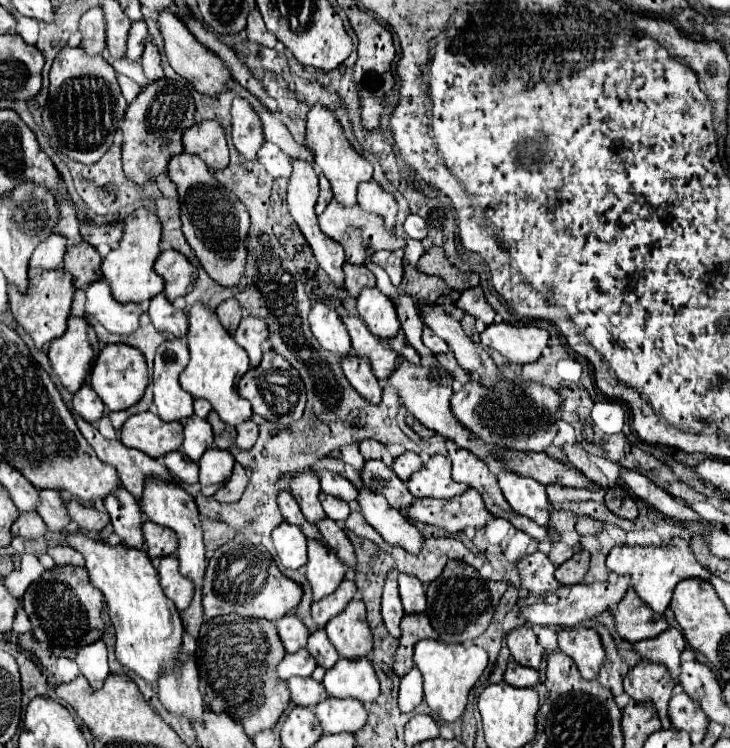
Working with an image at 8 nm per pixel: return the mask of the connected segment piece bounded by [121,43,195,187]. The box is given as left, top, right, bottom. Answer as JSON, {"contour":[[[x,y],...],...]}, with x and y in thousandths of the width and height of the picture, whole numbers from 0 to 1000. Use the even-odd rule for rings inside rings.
{"contour":[[[207,57],[199,60],[193,87],[199,103],[210,111],[204,111],[190,124],[190,130],[177,140],[171,151],[171,162],[166,170],[168,175],[166,213],[174,239],[196,250],[204,242],[215,242],[221,231],[229,231],[229,221],[240,205],[251,205],[248,183],[253,172],[259,172],[259,167],[267,167],[267,138],[256,114],[251,114],[248,108],[223,106],[221,76],[215,63],[210,63]]]}

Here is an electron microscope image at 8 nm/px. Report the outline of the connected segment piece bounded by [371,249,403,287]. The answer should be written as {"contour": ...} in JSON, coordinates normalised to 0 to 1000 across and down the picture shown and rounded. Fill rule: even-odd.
{"contour":[[[544,333],[544,336],[516,336],[511,338],[508,349],[527,360],[530,368],[536,370],[536,378],[541,384],[547,384],[549,373],[552,373],[552,357],[549,357],[549,349],[552,349],[552,333]]]}

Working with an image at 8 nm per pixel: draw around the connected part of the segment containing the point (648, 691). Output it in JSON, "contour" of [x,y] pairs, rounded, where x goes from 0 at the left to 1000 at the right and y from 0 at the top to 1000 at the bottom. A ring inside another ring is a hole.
{"contour":[[[878,884],[873,892],[867,892],[856,905],[856,926],[875,940],[895,940],[895,945],[903,953],[908,975],[916,975],[916,959],[914,959],[914,940],[922,929],[925,910],[916,905],[914,894],[900,886]]]}

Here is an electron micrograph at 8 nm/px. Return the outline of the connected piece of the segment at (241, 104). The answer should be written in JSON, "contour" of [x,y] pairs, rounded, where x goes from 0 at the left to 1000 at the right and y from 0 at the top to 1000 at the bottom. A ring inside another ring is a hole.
{"contour":[[[322,130],[319,138],[316,138],[316,164],[319,164],[316,172],[319,172],[322,199],[336,213],[349,213],[352,199],[358,197],[363,183],[360,183],[355,156],[344,146],[344,140],[330,130]]]}

